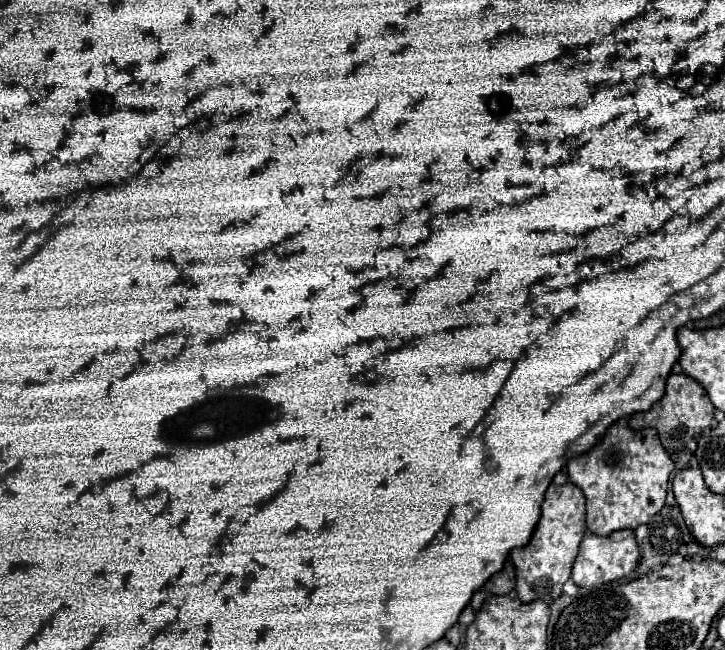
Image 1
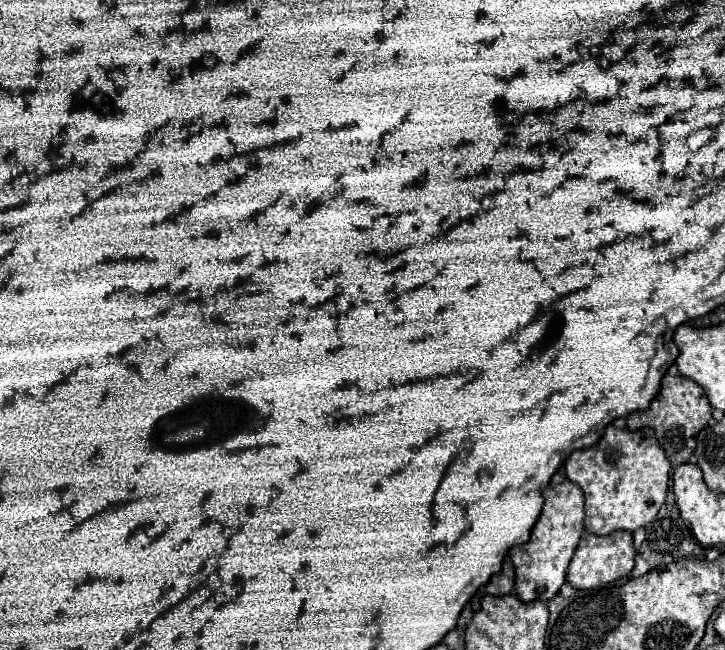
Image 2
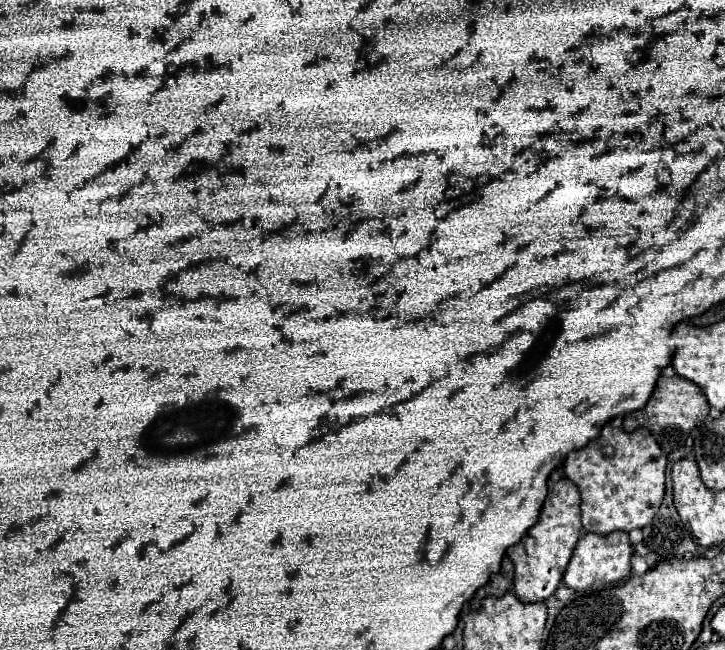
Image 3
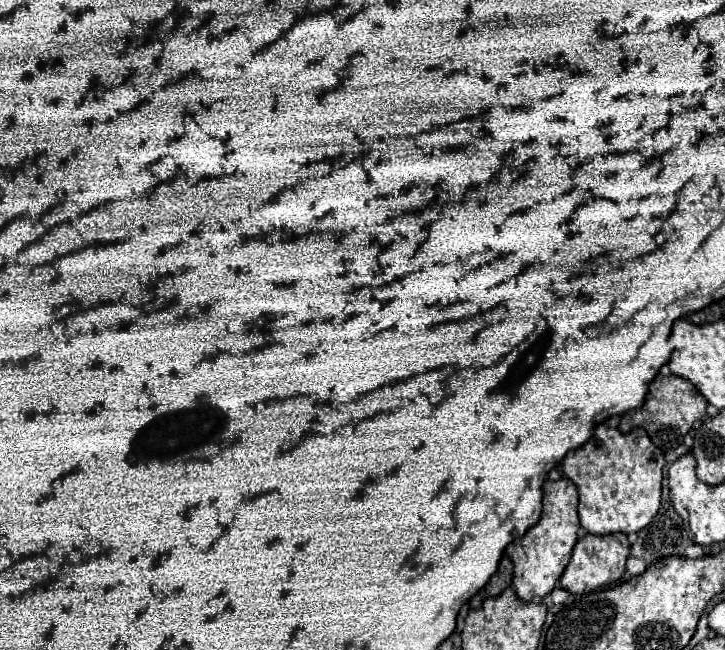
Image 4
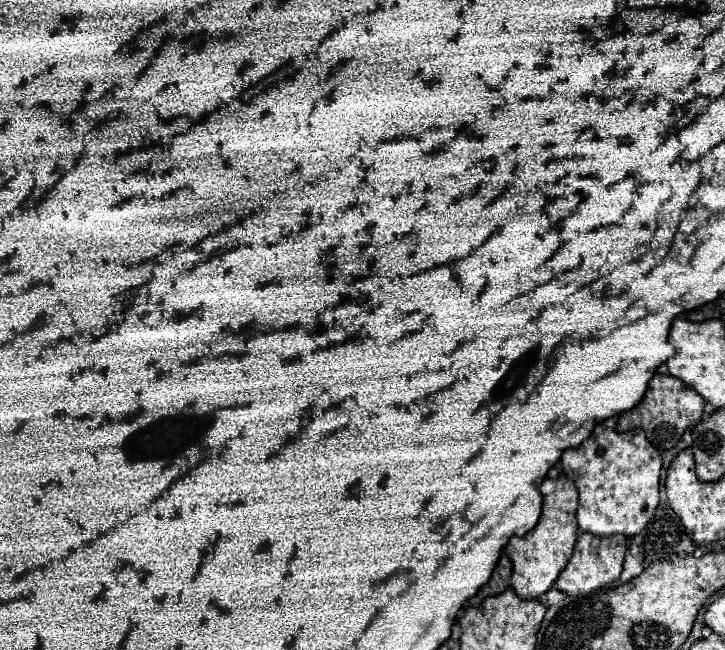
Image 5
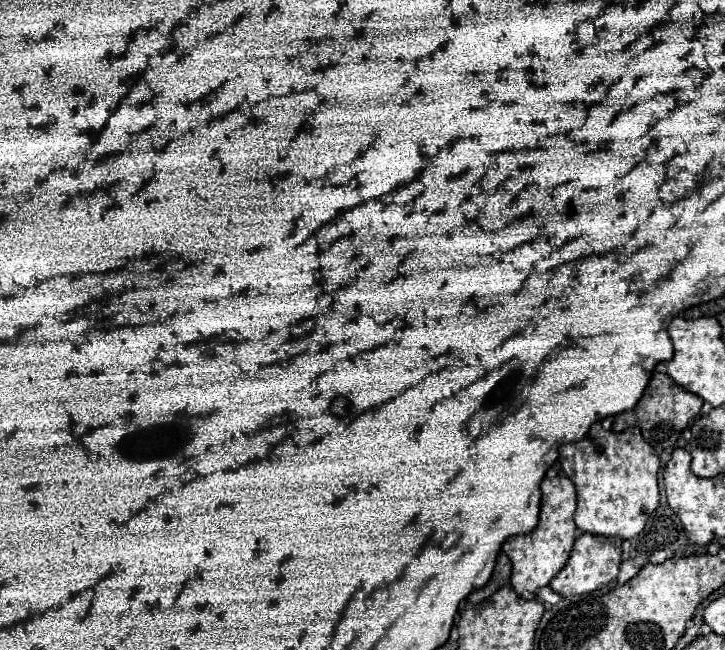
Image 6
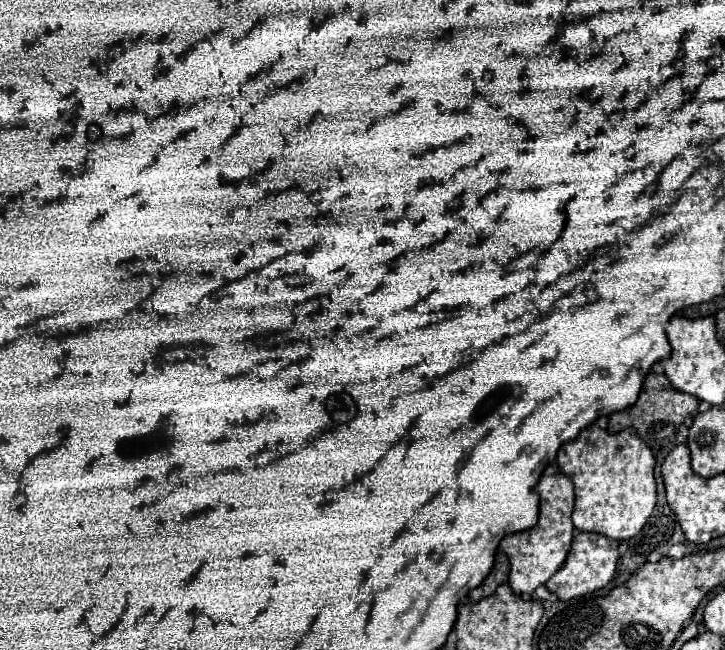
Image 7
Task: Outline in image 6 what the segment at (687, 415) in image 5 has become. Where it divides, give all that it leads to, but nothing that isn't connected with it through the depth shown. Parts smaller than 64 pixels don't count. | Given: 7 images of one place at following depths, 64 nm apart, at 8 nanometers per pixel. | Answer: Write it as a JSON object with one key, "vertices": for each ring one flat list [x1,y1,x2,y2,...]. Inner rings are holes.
{"vertices":[[654,372,642,398,634,406,634,414,636,414,636,420,642,430,644,440,654,448,656,454,660,454,662,450,672,448,676,444,676,440,680,438,686,424,692,418,700,416,700,408,702,408,702,400,696,394,682,390,670,376]]}

